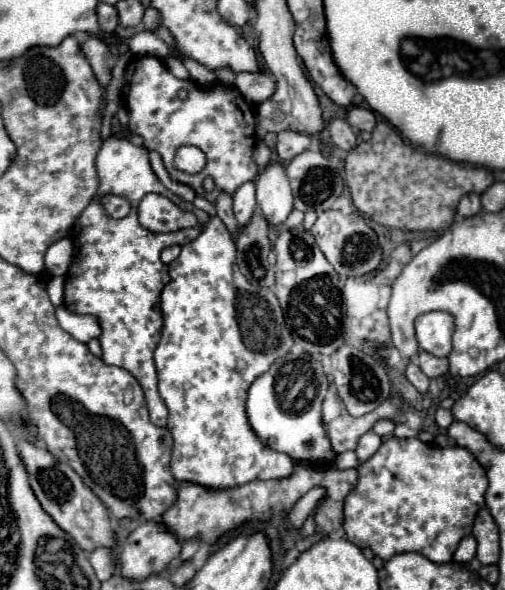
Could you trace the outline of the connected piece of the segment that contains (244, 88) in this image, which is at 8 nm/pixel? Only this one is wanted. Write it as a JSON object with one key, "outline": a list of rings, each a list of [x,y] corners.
{"outline":[[[239,72],[235,86],[249,104],[261,104],[275,92],[275,80],[265,72]]]}

